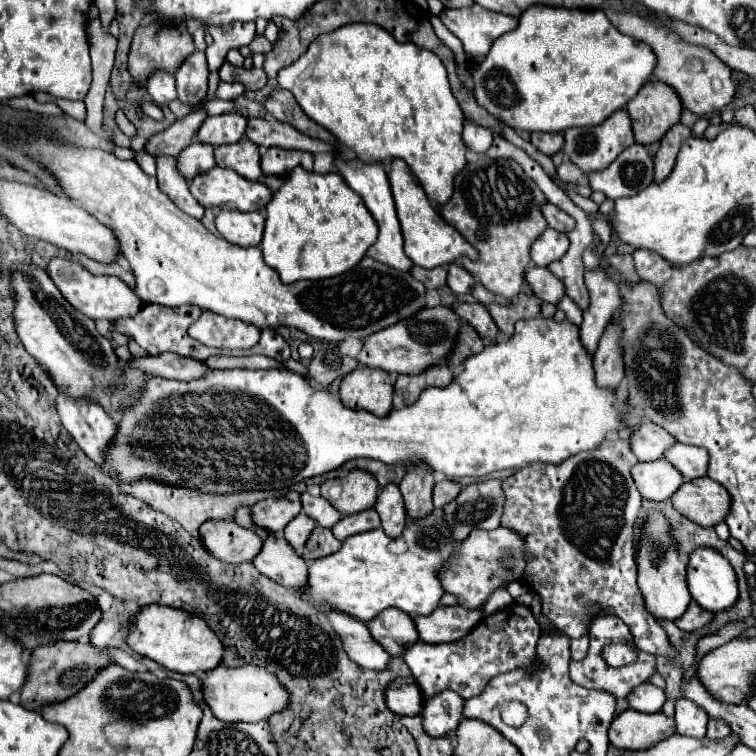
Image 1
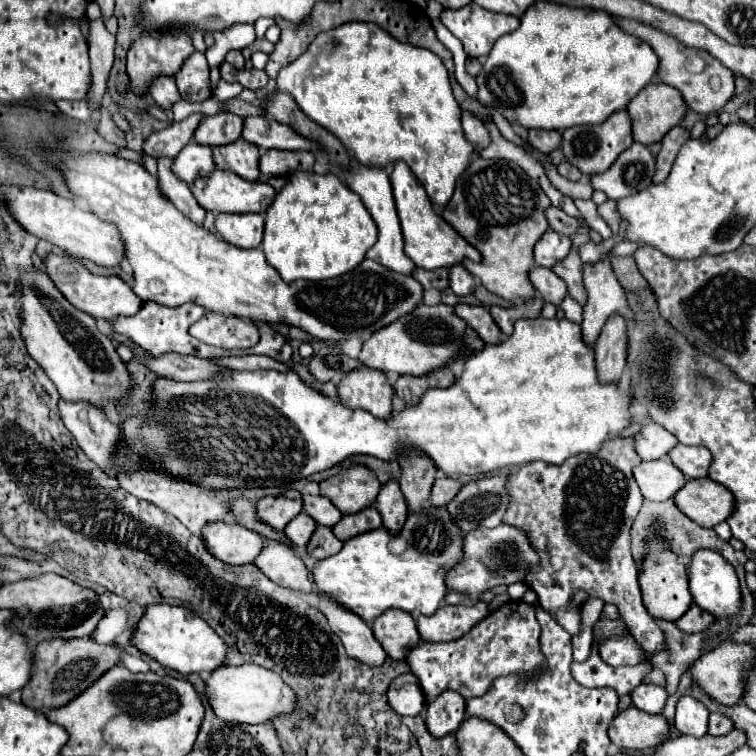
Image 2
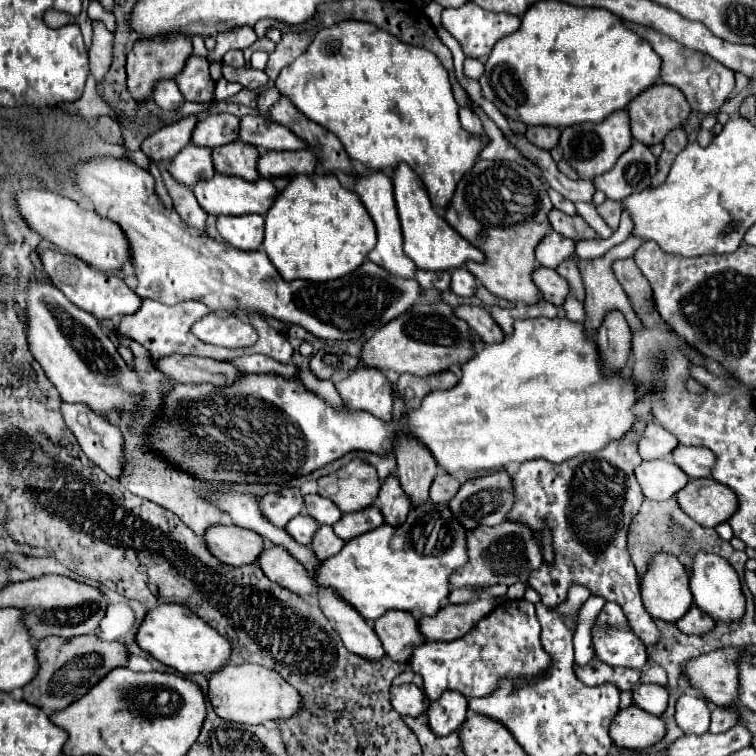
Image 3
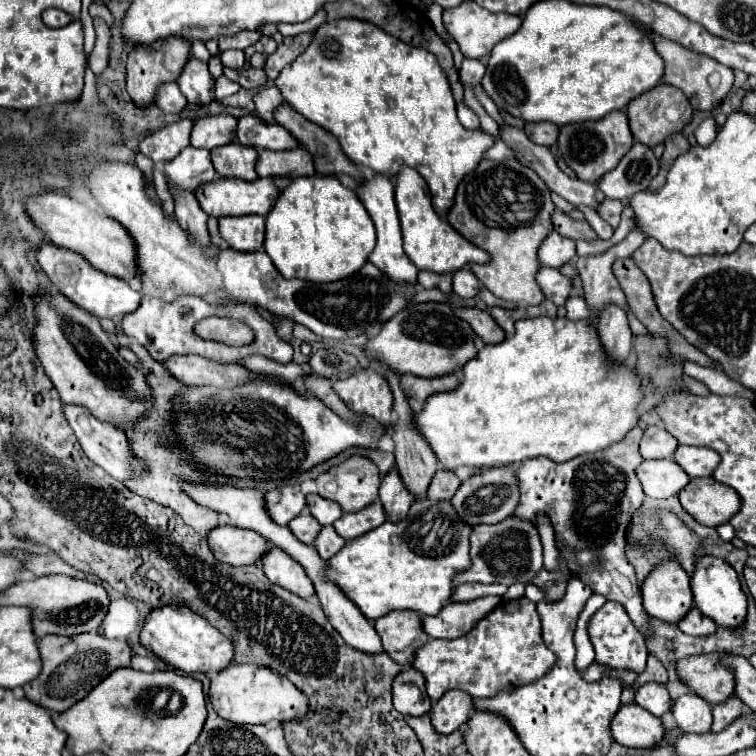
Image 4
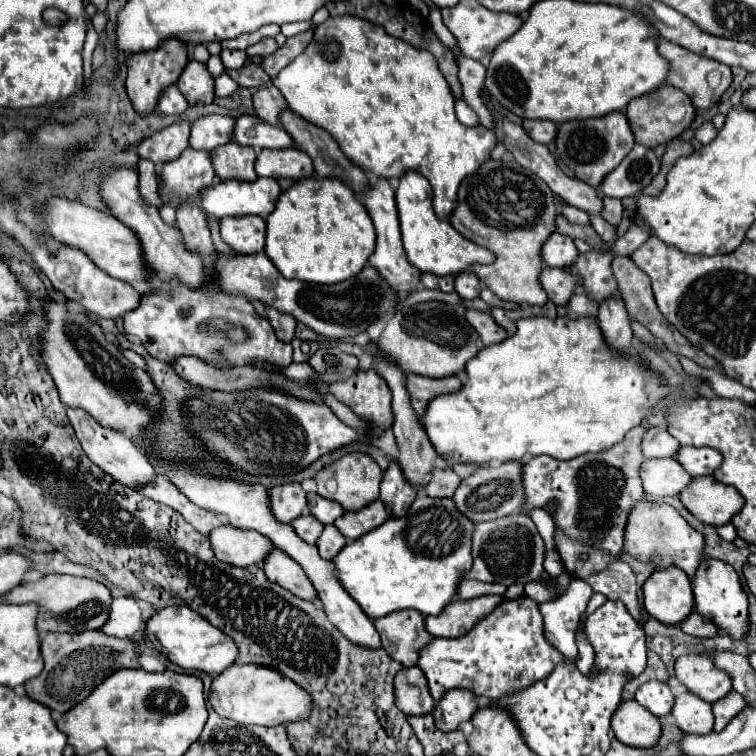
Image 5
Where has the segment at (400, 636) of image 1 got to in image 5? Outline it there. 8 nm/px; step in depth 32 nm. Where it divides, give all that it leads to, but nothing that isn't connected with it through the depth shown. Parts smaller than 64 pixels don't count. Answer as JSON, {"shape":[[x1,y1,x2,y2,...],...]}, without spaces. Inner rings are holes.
{"shape":[[400,610,384,618,376,618,374,626,380,634,382,648,402,666,414,666,420,648,434,640,424,628,424,616,416,610]]}

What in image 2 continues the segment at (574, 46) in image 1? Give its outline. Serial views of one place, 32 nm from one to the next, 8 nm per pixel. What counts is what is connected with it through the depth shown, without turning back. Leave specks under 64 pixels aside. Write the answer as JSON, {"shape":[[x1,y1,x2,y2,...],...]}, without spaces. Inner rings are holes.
{"shape":[[536,2,524,12,524,18,520,18,518,30,496,40,488,62,484,62,476,78,478,98,524,128,566,130,580,124,602,124,612,112,624,110,628,102,656,78,658,66,660,60,650,44,624,32,610,12]]}

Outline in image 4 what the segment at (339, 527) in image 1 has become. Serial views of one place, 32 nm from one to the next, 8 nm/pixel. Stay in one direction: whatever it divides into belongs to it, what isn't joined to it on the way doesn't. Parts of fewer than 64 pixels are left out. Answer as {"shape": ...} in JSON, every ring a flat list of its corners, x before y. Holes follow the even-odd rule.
{"shape":[[374,502,374,504,358,510,358,512,342,514,340,520,336,520,334,528,342,538,354,540,354,538,378,528,380,524,384,524,384,520,386,520,384,508,380,508,380,504]]}

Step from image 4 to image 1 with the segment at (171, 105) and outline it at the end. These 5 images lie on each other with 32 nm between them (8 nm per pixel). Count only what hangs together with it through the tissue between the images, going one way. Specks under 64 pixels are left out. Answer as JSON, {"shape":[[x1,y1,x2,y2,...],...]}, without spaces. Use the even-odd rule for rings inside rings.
{"shape":[[156,72,156,74,152,74,148,78,148,82,146,82,146,90,150,92,150,96,154,98,154,102,158,106,168,106,172,100,178,98,174,76,168,74,168,72]]}

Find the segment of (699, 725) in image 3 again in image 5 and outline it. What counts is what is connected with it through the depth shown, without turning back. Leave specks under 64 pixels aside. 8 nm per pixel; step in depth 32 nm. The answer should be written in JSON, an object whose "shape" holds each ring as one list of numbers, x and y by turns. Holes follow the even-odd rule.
{"shape":[[686,692,676,698,672,716,676,720,676,726,686,734,710,734,712,732,712,724,714,724,712,704,704,702,692,692]]}

